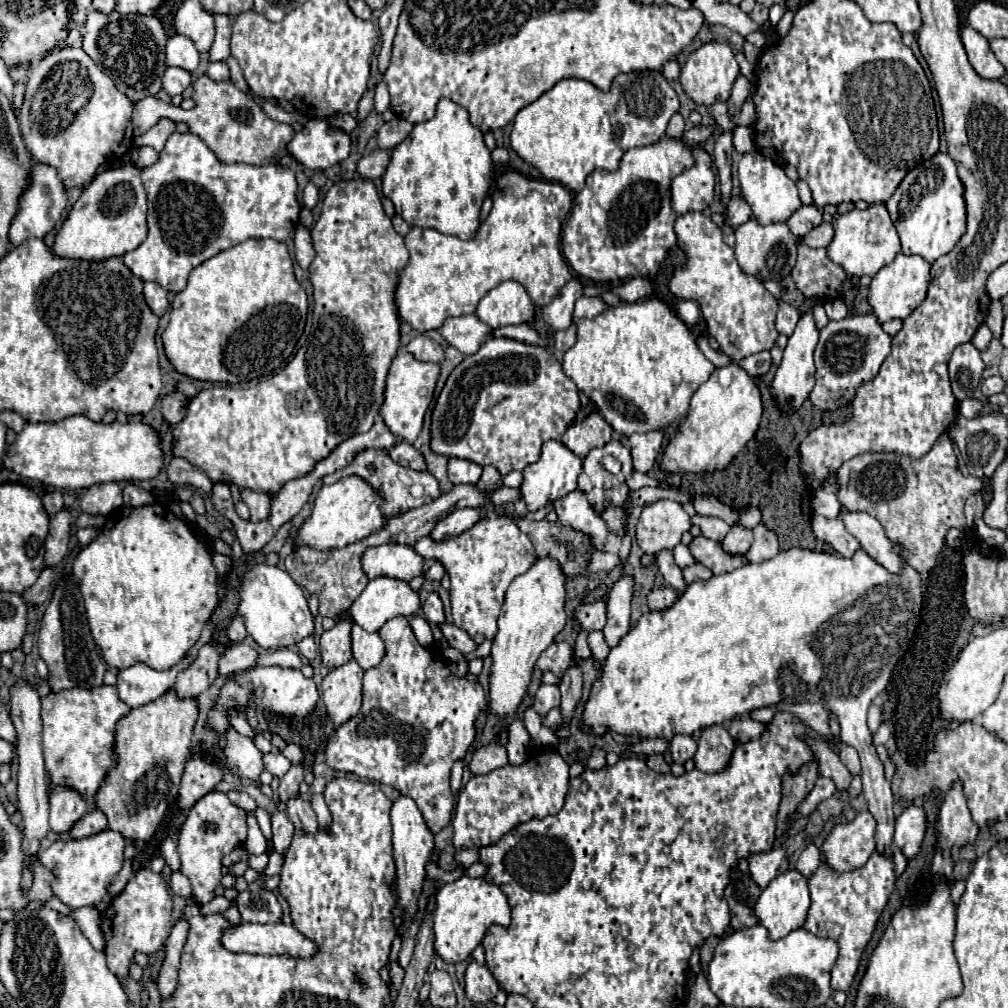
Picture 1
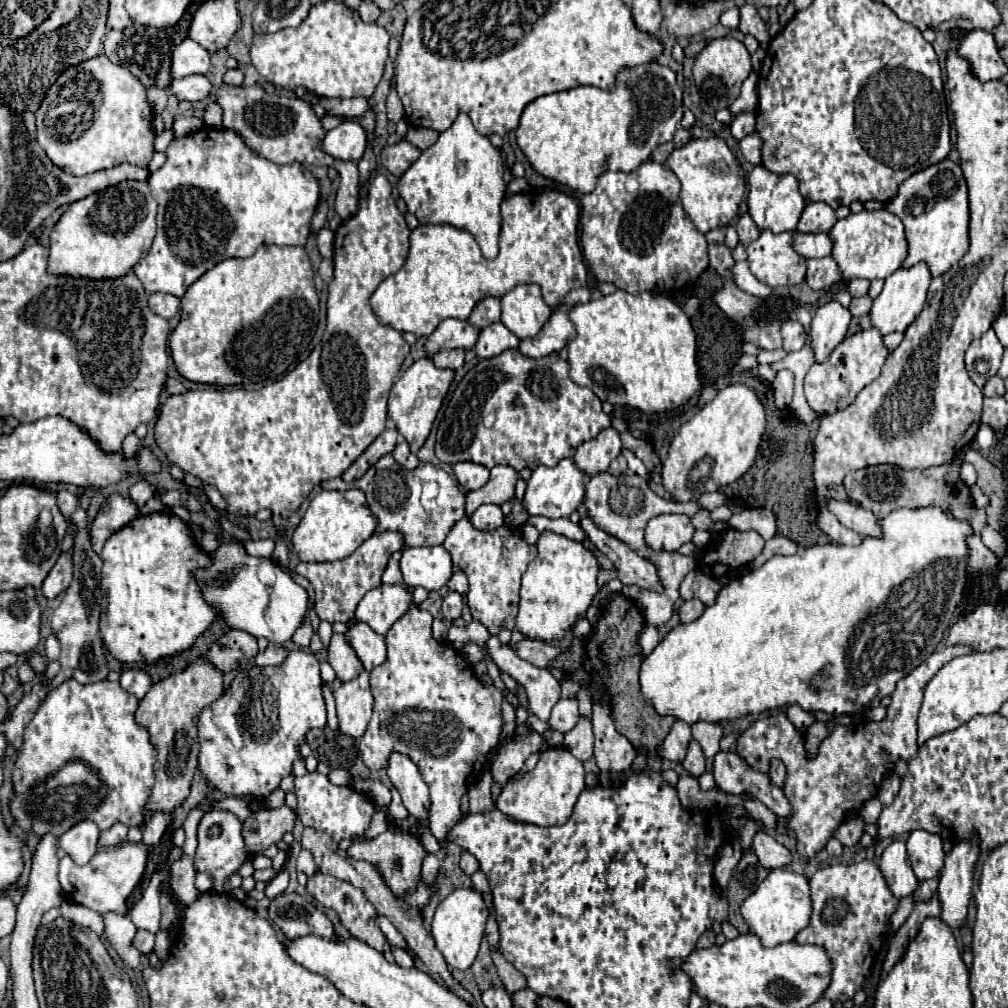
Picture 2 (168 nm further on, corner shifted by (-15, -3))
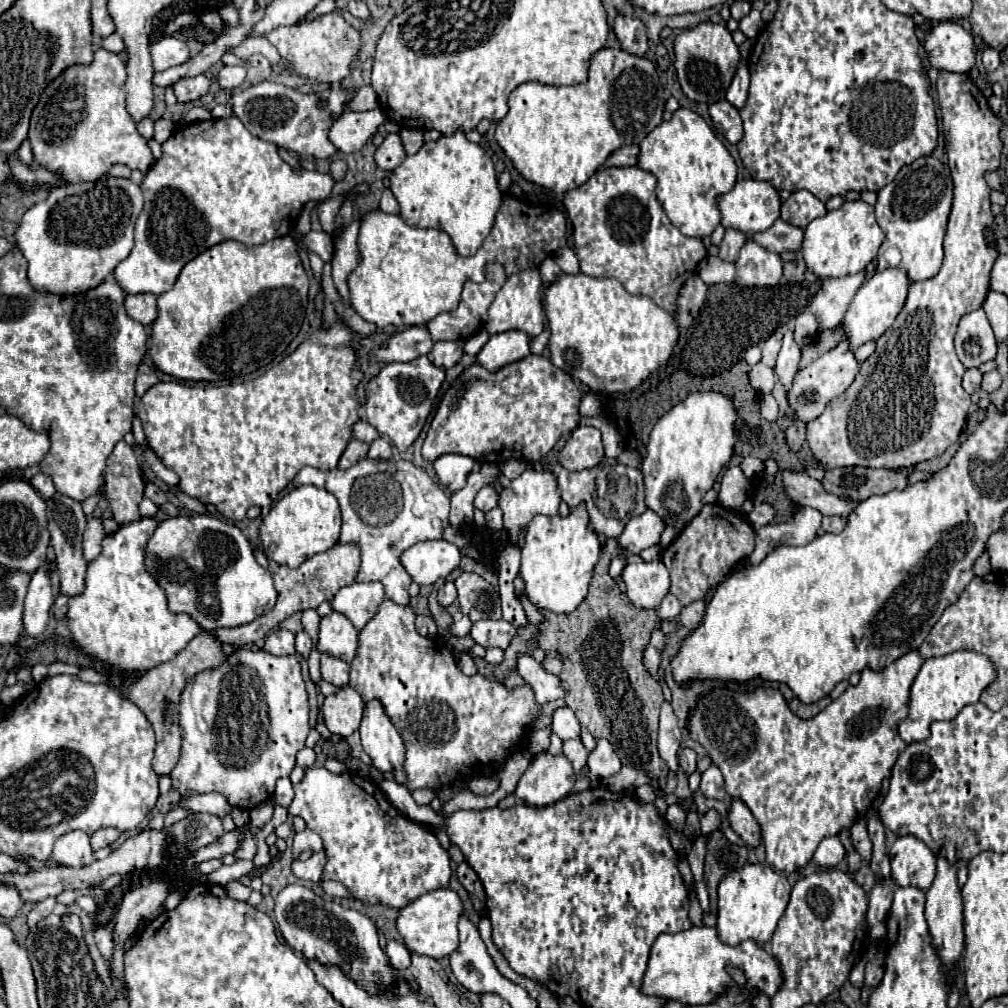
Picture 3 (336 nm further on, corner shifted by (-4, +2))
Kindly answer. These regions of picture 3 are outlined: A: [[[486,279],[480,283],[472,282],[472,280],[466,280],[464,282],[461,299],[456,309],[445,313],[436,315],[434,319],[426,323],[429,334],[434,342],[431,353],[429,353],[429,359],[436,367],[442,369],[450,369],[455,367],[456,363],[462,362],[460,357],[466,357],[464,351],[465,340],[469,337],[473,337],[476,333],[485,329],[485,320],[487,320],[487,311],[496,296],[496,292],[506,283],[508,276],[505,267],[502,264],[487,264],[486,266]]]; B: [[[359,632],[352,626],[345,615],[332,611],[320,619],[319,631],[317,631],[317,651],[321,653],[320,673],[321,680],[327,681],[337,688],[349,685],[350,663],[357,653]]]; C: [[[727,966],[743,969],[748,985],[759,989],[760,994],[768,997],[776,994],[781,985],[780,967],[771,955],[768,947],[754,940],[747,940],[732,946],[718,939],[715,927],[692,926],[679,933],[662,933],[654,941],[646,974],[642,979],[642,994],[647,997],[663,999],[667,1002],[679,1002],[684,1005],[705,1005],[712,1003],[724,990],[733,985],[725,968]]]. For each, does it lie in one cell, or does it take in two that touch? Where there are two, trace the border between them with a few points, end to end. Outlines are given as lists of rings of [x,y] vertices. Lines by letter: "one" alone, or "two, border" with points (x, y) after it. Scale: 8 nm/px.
A: two, border (464, 341), (438, 340), (434, 342)
B: two, border (321, 654), (329, 654), (346, 660), (349, 663)
C: one

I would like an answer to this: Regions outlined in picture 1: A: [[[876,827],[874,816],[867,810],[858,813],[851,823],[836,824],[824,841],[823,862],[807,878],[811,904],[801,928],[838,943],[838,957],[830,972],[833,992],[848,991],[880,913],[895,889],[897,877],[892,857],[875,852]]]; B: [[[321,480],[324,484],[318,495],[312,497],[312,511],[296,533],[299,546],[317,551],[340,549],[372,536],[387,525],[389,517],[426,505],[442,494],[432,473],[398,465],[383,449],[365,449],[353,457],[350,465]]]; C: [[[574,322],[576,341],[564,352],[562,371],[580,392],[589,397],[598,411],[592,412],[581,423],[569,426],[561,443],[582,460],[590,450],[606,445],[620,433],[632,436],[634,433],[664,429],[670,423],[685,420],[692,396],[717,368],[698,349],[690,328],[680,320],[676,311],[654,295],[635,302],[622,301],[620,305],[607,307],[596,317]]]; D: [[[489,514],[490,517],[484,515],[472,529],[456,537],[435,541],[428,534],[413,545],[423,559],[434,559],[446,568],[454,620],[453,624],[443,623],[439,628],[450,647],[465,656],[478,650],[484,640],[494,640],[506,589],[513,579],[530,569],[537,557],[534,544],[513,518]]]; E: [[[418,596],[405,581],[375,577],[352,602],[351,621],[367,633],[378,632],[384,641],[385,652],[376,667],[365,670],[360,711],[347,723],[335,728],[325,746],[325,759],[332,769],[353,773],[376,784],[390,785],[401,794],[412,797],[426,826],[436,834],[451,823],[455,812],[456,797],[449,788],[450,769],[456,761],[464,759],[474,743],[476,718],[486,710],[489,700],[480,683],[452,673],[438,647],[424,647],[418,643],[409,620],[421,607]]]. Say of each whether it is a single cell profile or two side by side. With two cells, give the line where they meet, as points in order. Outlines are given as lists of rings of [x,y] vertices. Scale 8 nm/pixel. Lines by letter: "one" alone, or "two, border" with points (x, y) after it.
A: two, border (875, 852), (861, 866), (843, 872), (836, 871), (825, 861), (823, 862)
B: two, border (324, 484), (356, 474), (379, 495), (379, 510), (387, 518)
C: two, border (598, 411), (609, 424), (614, 435)
D: two, border (453, 624), (459, 626), (478, 644)
E: two, border (408, 618), (400, 615), (393, 616), (376, 631)

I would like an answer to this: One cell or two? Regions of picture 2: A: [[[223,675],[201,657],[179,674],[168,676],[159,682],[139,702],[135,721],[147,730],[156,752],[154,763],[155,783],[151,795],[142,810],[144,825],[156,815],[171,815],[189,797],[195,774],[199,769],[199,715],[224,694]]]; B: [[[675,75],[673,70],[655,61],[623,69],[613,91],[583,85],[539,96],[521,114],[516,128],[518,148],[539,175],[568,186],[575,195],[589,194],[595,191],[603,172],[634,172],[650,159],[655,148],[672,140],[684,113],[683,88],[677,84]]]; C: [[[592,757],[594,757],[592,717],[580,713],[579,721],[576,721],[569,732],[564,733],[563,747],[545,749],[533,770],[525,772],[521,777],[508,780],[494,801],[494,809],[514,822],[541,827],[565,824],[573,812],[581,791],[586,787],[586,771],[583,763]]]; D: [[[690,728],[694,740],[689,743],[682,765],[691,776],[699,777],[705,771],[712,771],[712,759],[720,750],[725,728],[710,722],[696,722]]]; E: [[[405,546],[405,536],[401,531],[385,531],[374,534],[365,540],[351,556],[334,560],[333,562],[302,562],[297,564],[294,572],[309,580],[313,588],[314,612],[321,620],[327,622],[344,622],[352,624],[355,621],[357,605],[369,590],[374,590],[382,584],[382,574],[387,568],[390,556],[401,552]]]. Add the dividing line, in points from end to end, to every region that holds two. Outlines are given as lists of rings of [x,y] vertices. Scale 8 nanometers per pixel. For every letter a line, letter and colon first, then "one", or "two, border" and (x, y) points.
A: one
B: one
C: two, border (563, 747), (574, 755), (584, 762)
D: two, border (694, 738), (701, 746), (702, 752), (707, 759), (705, 764), (706, 770)
E: one

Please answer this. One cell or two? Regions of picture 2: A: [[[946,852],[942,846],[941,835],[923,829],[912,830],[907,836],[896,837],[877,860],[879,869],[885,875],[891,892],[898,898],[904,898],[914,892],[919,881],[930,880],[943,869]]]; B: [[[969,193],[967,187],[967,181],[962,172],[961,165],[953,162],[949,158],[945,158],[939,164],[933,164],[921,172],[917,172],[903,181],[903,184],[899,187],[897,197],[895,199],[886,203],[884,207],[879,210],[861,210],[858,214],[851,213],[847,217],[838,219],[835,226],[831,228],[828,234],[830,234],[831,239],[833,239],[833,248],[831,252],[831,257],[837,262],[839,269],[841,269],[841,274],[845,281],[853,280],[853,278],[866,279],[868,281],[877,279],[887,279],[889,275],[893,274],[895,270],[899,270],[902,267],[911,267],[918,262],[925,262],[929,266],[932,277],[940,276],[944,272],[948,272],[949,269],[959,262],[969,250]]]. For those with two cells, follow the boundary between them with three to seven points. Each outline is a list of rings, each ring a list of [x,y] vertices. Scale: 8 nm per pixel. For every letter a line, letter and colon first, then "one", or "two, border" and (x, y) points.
A: two, border (905, 836), (906, 853), (913, 873), (920, 880)
B: two, border (885, 206), (898, 217), (903, 226), (907, 242), (907, 252), (902, 262), (903, 266)

